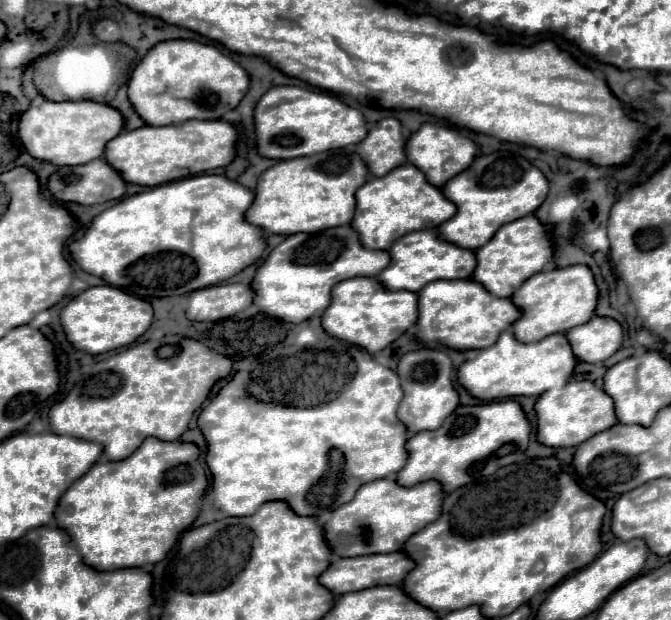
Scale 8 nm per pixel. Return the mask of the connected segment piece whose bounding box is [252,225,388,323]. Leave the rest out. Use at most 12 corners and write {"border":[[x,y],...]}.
{"border":[[350,225],[288,235],[258,267],[254,305],[286,323],[324,311],[332,287],[376,277]]}

